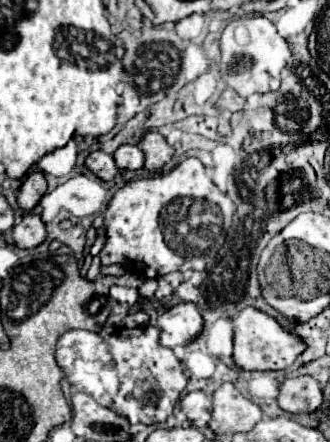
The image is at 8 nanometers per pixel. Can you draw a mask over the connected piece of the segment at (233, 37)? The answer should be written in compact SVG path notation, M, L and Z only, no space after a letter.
M242 17L230 21L220 37L220 53L222 79L242 97L276 91L280 87L282 69L292 65L292 53L286 39L278 35L274 23L266 17Z

